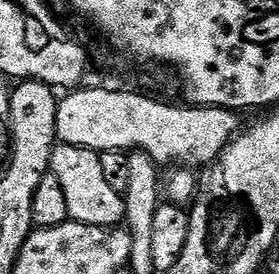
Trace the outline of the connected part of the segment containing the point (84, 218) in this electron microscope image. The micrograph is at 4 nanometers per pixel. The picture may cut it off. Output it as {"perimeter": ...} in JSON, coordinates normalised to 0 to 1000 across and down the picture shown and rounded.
{"perimeter":[[[215,522],[186,562],[179,631],[208,646],[222,704],[237,704],[237,763],[254,810],[341,828],[427,828],[444,803],[444,715],[409,704],[366,631],[358,555],[305,536]]]}

